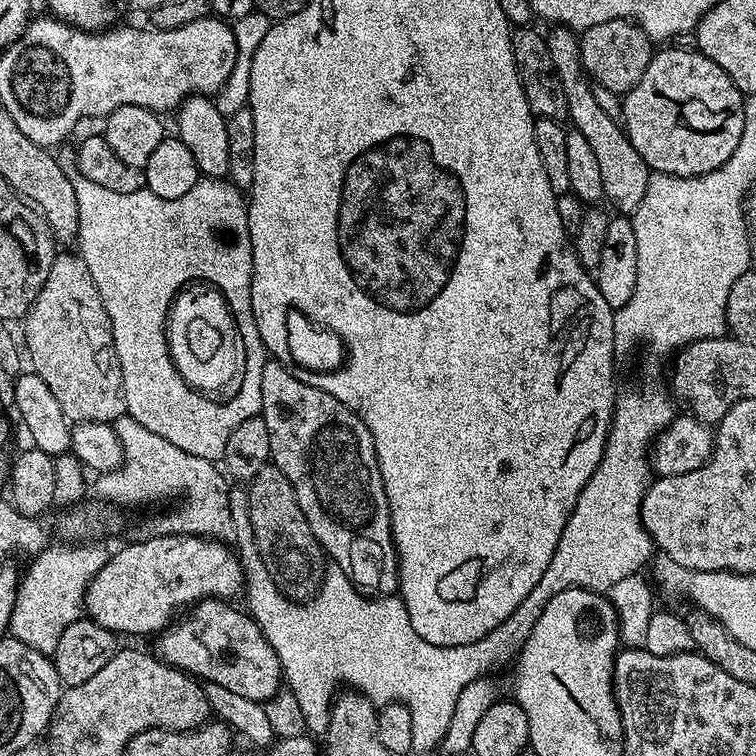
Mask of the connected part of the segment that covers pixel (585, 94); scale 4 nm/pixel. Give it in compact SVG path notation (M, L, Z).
M556 26L547 33L546 39L550 46L550 54L554 58L554 70L558 70L558 78L566 90L566 106L568 107L568 120L571 127L594 149L598 167L602 173L602 190L604 200L616 207L620 214L631 214L642 206L642 197L646 195L646 186L650 169L646 162L642 162L642 154L634 150L624 133L623 127L614 118L610 118L594 102L592 97L592 84L580 61L580 38L573 29Z

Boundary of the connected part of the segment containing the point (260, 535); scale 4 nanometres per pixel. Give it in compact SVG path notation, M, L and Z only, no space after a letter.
M269 463L254 474L254 478L247 481L248 517L254 534L254 542L266 570L276 579L276 587L289 600L303 602L313 596L320 588L326 571L326 553L324 548L314 538L314 530L310 530L310 522L306 522L306 514L302 514L302 506L298 506L298 498L294 494L294 486L290 486L290 478L278 470L278 466Z

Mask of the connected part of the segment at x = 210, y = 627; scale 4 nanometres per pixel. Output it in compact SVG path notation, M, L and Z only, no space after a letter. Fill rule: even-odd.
M215 598L192 605L187 615L180 618L185 620L177 619L159 633L158 655L165 664L201 682L226 686L226 690L234 690L242 698L267 702L282 688L278 654L274 654L270 642L266 642L262 630L247 611L240 609L239 612L232 606Z

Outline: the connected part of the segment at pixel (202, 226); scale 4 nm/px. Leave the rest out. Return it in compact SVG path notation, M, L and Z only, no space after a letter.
M83 178L73 179L74 194L78 198L78 234L75 243L80 244L78 255L81 260L86 262L86 270L90 270L90 278L94 278L94 286L98 286L98 294L102 294L102 302L106 306L106 314L110 318L110 326L114 334L114 350L118 354L118 362L122 370L122 390L124 391L124 406L127 415L134 418L134 422L142 422L142 426L146 426L146 430L151 430L153 434L159 434L161 438L166 438L166 442L178 446L178 450L186 450L186 454L194 454L194 458L206 458L207 460L216 462L221 459L226 450L226 442L230 438L230 434L234 429L246 422L246 418L254 418L260 415L260 407L262 406L262 370L266 353L264 343L258 334L258 326L254 322L254 310L250 302L250 286L252 285L252 243L250 242L250 222L248 221L248 206L245 197L242 195L241 189L235 184L224 178L201 178L194 182L194 186L190 186L190 190L186 190L186 194L182 194L182 198L174 198L173 200L163 200L158 198L158 194L149 192L147 188L142 188L134 194L116 194L112 190L106 190L97 183L88 181Z

